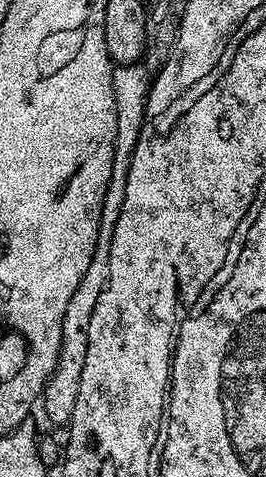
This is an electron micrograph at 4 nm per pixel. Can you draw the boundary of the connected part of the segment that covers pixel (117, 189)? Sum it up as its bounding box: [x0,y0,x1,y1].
[41,62,149,426]

